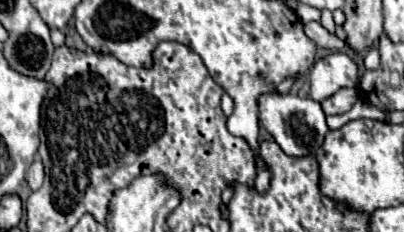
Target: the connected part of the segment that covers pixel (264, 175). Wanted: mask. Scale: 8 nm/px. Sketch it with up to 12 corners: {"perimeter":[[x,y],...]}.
{"perimeter":[[256,158],[258,178],[254,188],[266,190],[270,184],[270,170]]}

